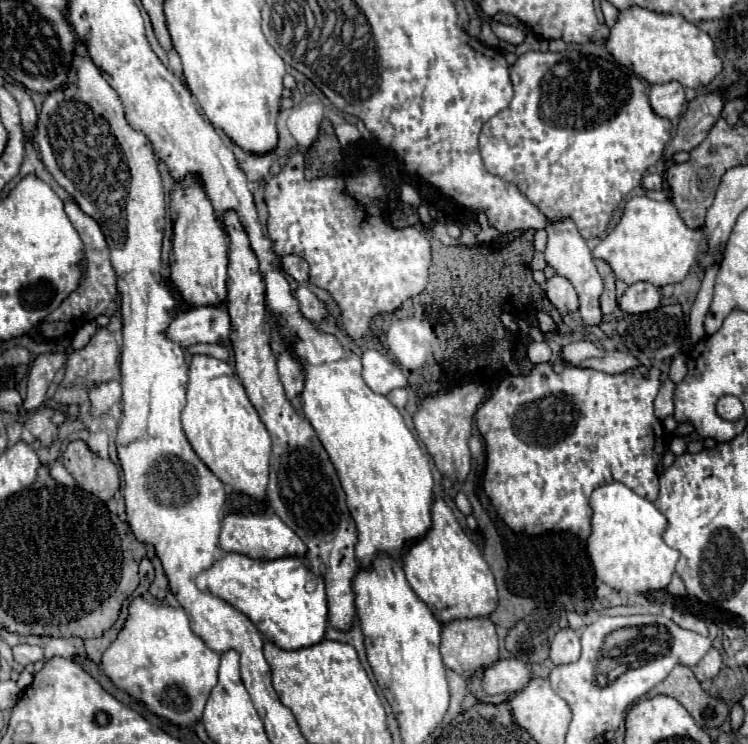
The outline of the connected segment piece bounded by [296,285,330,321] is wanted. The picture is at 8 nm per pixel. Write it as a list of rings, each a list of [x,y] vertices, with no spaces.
[[[300,285],[300,287],[296,289],[296,297],[298,297],[298,301],[300,301],[302,313],[304,313],[308,319],[312,319],[312,321],[324,321],[324,319],[330,315],[328,309],[326,309],[326,305],[324,305],[306,285]]]

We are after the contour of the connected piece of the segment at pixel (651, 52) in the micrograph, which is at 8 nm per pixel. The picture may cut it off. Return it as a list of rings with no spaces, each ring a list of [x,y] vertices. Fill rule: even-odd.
[[[630,7],[620,11],[604,45],[618,63],[630,67],[648,83],[678,81],[684,87],[698,89],[708,85],[722,71],[722,61],[714,51],[712,37],[680,15],[662,15]]]

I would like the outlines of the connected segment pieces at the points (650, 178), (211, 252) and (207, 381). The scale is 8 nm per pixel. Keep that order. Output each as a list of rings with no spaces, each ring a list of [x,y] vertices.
[[[648,173],[648,175],[642,179],[642,183],[644,183],[644,187],[646,187],[648,191],[660,191],[660,189],[664,187],[662,175],[658,175],[658,173]]]
[[[186,177],[174,185],[170,195],[170,209],[176,215],[174,239],[170,255],[170,283],[176,293],[190,307],[212,305],[218,307],[226,301],[226,269],[228,269],[228,243],[222,225],[214,217],[212,203],[208,201],[196,177]]]
[[[210,355],[192,357],[188,369],[188,405],[182,413],[182,427],[198,457],[222,483],[258,501],[266,497],[270,435],[228,363]]]

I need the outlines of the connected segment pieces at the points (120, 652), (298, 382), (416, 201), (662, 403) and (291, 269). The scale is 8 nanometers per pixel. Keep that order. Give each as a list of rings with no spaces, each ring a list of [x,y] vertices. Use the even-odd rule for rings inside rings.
[[[134,597],[128,603],[124,625],[112,645],[104,651],[100,665],[116,687],[142,701],[148,711],[174,725],[188,727],[202,717],[208,693],[216,685],[220,655],[192,633],[182,607]]]
[[[284,351],[278,357],[278,375],[280,375],[280,381],[284,385],[288,399],[300,395],[300,391],[304,387],[304,373],[302,373],[298,359],[290,351]]]
[[[400,185],[400,187],[398,187],[398,195],[400,195],[400,199],[402,199],[404,203],[408,203],[408,205],[418,207],[418,205],[422,203],[420,197],[418,197],[418,193],[416,193],[416,189],[414,189],[412,185]]]
[[[666,379],[662,385],[660,385],[660,391],[658,391],[658,397],[654,399],[654,415],[658,419],[666,419],[668,415],[672,415],[674,411],[674,399],[672,399],[672,391],[674,391],[674,383],[670,379]]]
[[[284,255],[282,257],[282,269],[286,275],[290,275],[292,279],[296,279],[298,283],[306,283],[308,281],[308,263],[298,257],[298,255]]]

